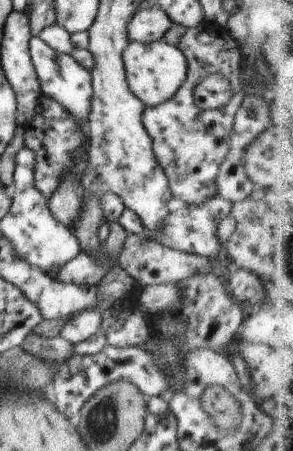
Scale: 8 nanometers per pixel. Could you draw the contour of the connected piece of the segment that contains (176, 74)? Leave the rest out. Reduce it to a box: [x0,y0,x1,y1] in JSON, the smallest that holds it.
[122,40,188,107]

